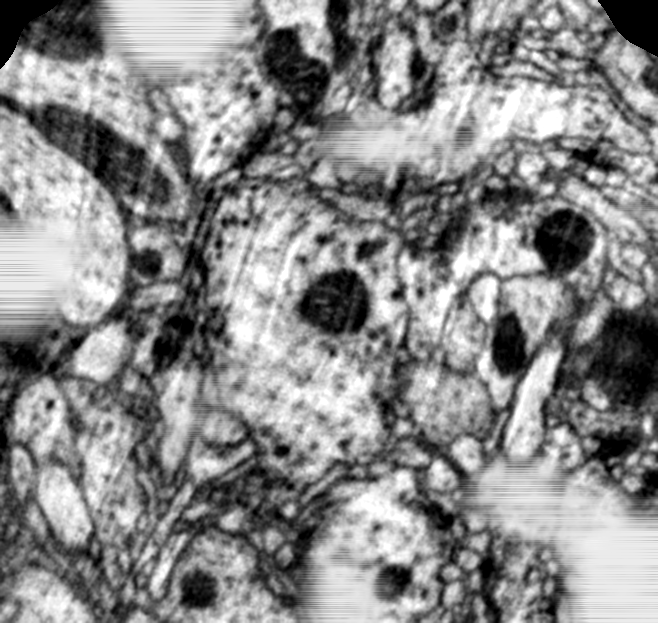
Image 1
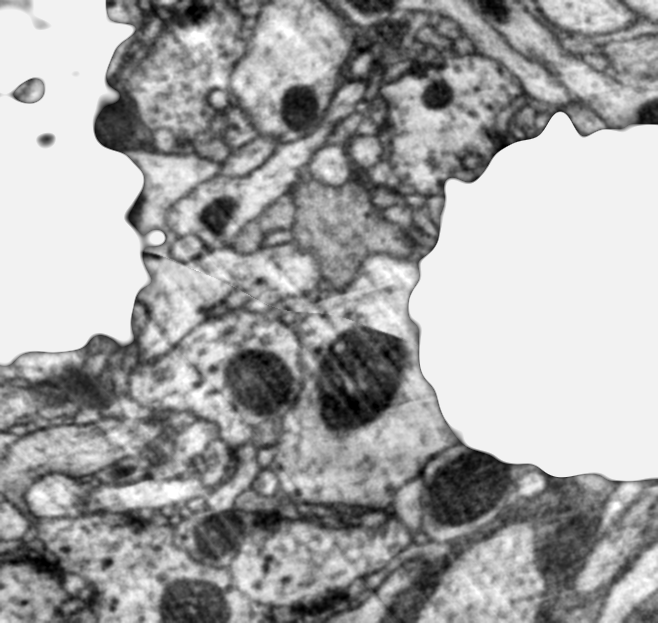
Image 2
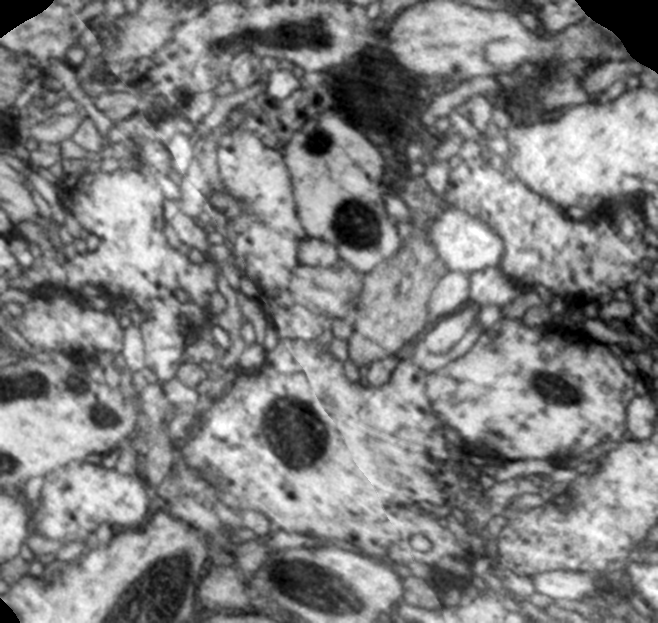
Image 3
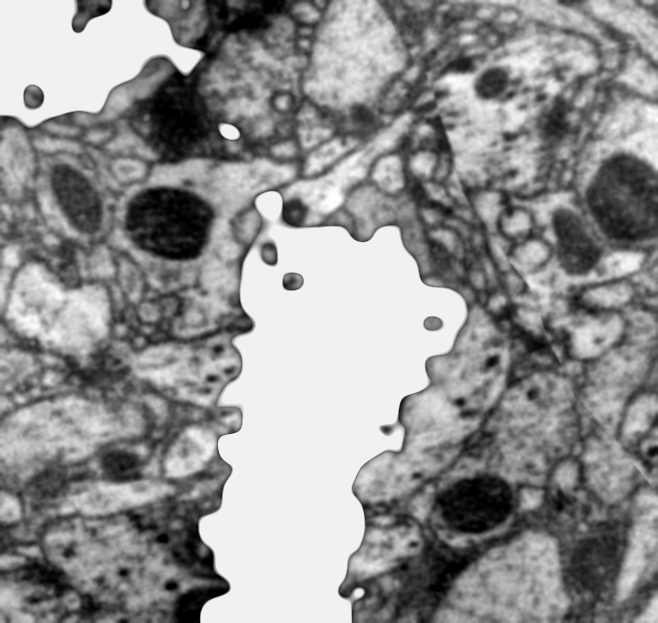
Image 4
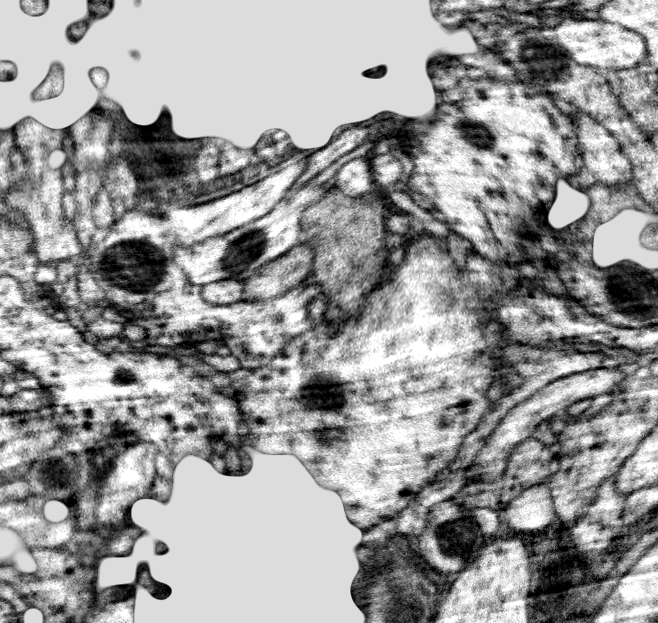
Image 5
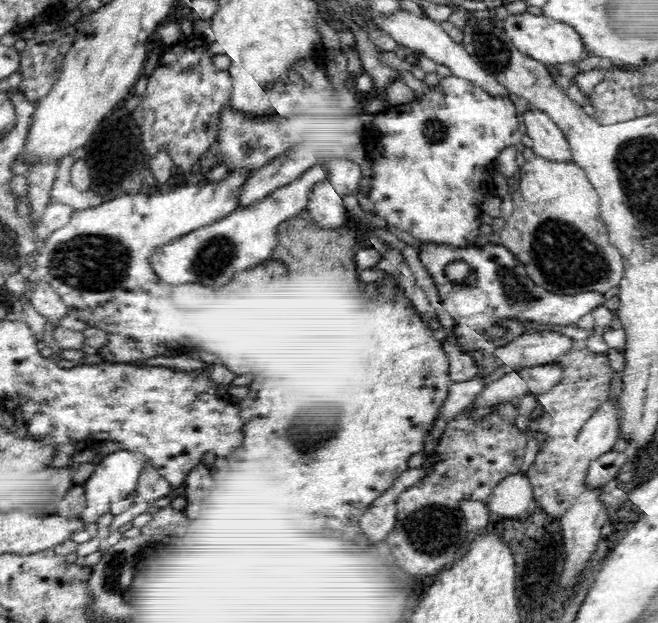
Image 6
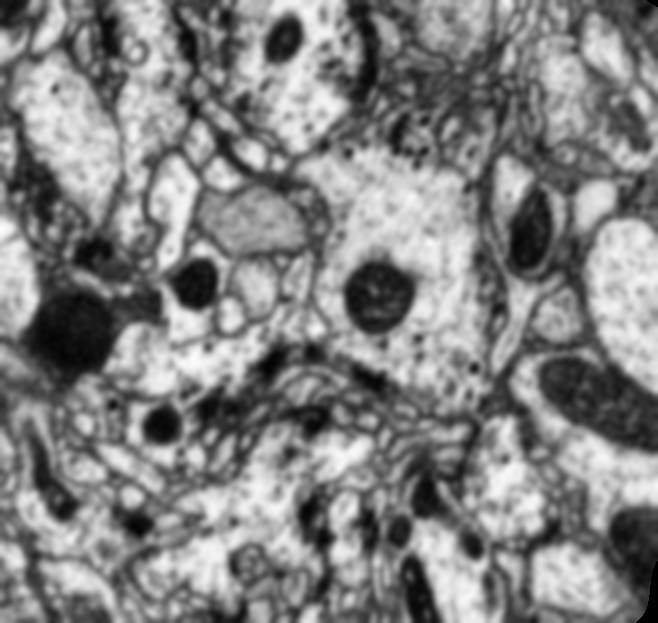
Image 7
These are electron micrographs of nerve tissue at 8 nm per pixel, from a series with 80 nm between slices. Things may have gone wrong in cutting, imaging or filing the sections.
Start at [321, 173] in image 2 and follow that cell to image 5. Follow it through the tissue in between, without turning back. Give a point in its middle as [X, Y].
[354, 176]

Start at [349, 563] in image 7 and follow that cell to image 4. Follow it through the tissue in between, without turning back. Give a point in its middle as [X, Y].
[197, 445]

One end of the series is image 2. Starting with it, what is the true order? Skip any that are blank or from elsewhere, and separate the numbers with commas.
2, 4, 6, 5, 1, 7, 3

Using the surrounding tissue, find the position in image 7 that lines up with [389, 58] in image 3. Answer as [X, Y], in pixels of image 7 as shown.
[31, 319]

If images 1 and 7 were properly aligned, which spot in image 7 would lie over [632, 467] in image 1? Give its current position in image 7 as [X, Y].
[62, 222]

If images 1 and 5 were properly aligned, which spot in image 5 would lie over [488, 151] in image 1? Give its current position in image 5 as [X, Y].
[116, 353]

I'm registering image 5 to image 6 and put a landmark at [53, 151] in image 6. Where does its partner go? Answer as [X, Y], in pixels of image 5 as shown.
[96, 124]

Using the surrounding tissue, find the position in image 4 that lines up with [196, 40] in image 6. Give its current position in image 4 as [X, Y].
[272, 22]

